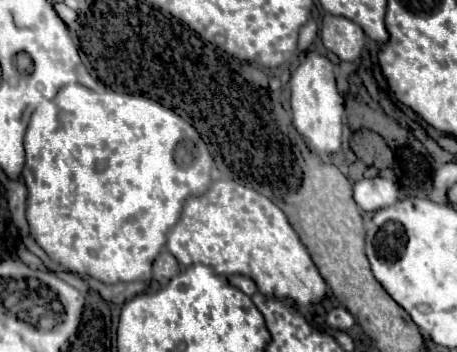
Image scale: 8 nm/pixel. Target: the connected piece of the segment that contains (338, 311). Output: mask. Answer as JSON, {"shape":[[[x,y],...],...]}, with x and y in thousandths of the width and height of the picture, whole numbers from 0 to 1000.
{"shape":[[[751,869],[729,875],[729,881],[716,892],[716,926],[720,926],[724,938],[764,938],[772,920],[777,920],[777,903],[772,903]]]}

